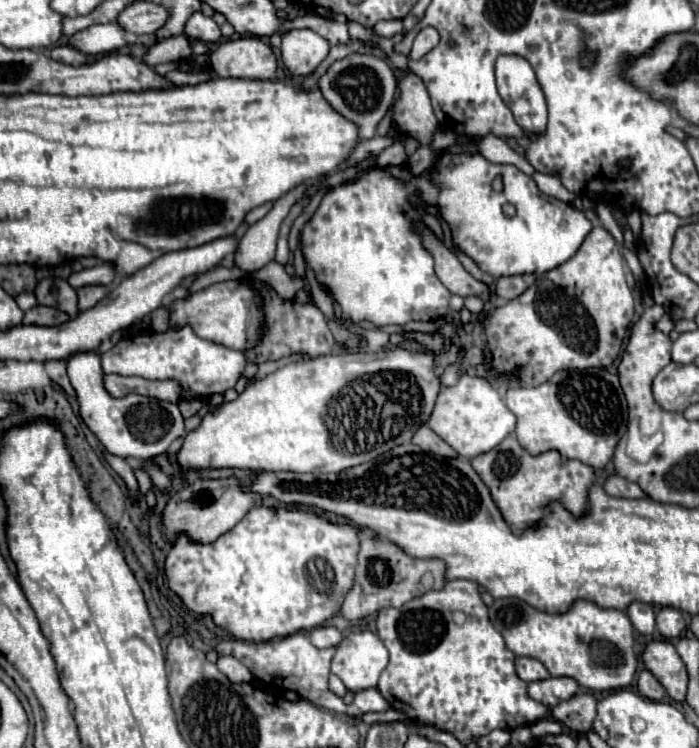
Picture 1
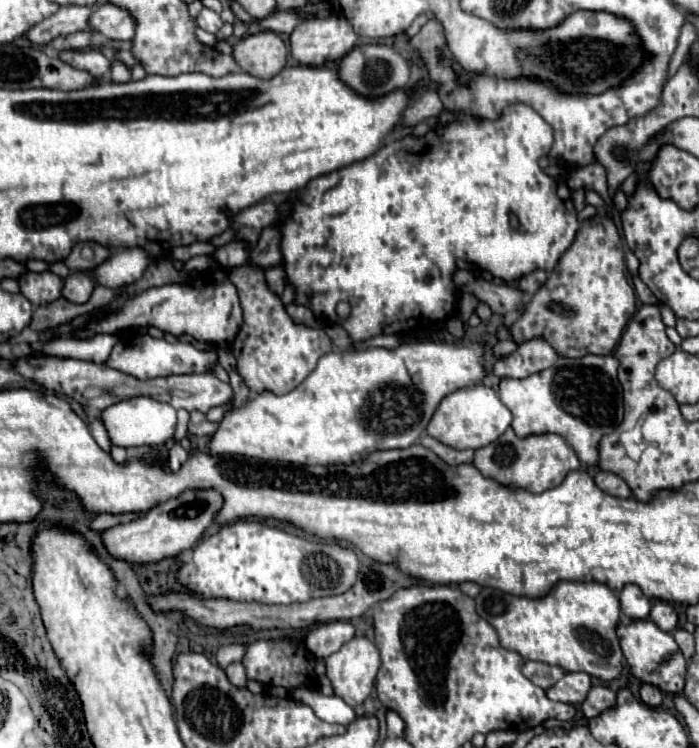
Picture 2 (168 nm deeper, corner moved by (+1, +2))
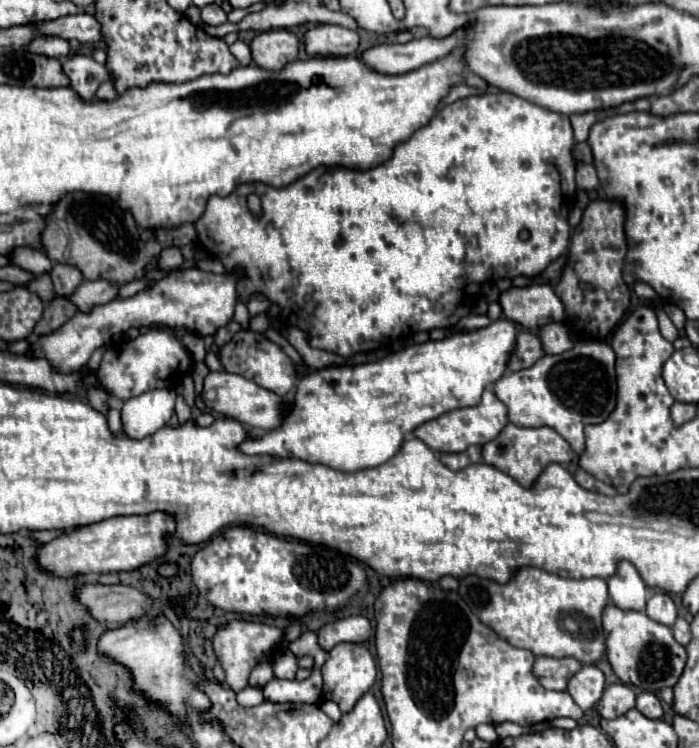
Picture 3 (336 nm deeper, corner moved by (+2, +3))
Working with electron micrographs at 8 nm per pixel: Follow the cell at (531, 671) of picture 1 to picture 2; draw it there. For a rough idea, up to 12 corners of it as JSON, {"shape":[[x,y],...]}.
{"shape":[[525,661],[523,675],[549,689],[565,675],[561,667]]}

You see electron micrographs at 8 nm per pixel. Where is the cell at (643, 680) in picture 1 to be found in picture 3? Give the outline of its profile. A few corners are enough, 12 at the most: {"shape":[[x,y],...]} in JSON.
{"shape":[[652,692],[636,698],[638,708],[646,718],[662,720],[662,704]]}

